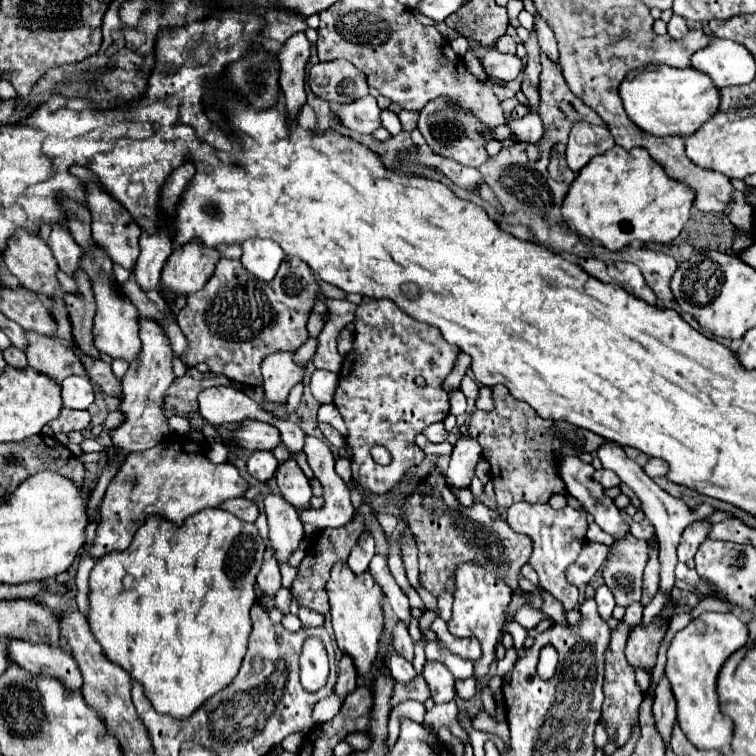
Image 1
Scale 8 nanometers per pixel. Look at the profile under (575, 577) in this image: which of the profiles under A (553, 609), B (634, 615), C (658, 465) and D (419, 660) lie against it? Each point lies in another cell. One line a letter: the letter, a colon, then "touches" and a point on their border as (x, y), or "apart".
A: apart
B: apart
C: apart
D: apart

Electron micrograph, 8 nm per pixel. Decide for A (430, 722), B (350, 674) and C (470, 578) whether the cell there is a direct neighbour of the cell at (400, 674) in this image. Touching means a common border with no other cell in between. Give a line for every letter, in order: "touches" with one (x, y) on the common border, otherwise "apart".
A: apart
B: apart
C: apart

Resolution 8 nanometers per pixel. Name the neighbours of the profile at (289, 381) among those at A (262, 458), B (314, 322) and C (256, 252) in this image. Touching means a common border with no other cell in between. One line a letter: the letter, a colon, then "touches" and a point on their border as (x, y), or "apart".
A: apart
B: apart
C: apart

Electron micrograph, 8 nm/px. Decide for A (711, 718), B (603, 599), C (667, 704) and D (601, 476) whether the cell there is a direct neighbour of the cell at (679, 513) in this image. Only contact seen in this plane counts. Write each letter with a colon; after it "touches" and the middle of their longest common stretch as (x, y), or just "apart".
A: apart
B: apart
C: apart
D: touches (613, 472)

